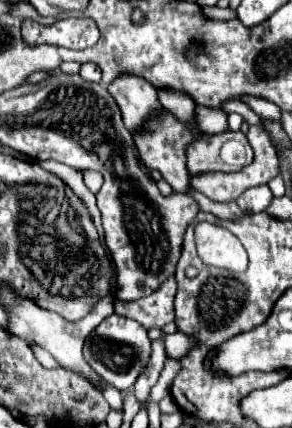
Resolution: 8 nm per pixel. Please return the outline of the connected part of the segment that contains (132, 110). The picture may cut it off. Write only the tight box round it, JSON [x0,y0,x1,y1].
[108,72,162,132]

